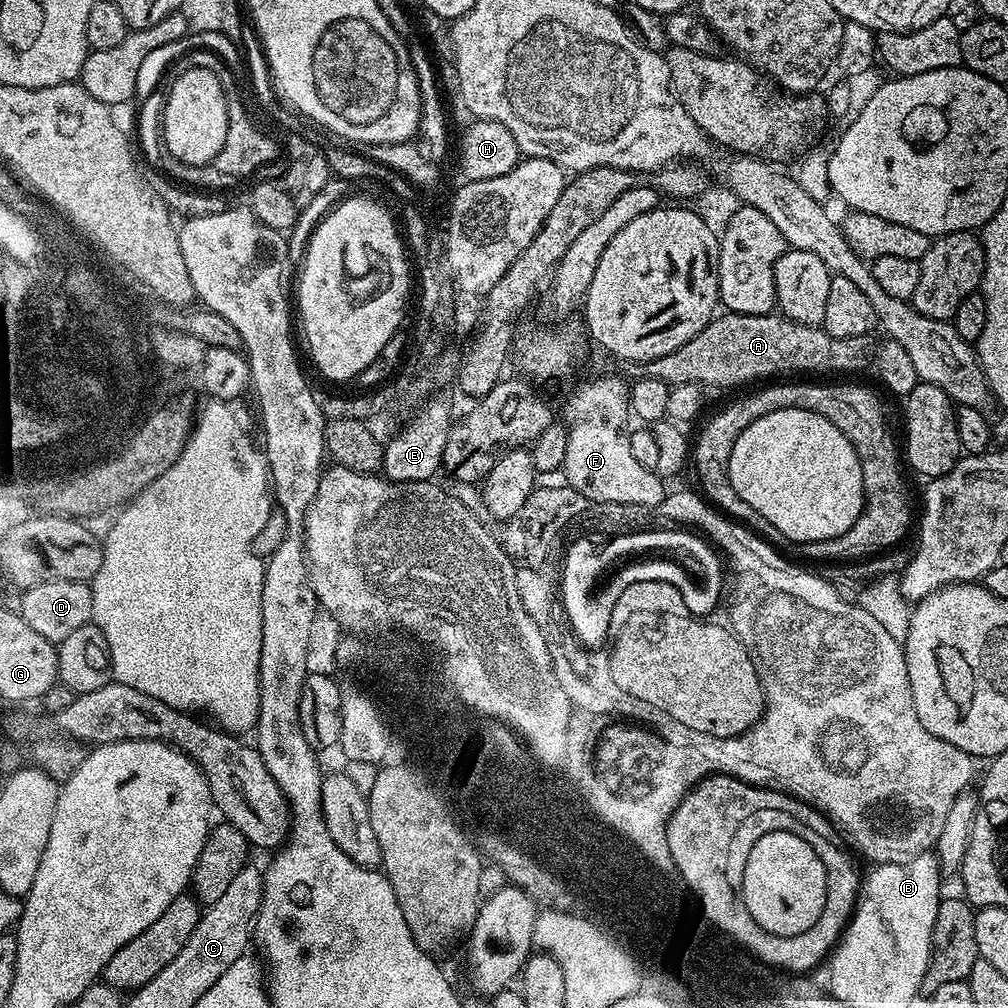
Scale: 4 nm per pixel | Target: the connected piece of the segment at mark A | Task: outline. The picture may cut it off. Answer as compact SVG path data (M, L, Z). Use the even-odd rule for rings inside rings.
M725 311L724 316L717 315L715 318L709 319L708 325L698 333L694 338L690 338L690 342L686 342L682 346L678 346L678 350L670 350L670 354L662 354L662 358L654 358L653 360L645 360L642 364L643 375L650 378L656 378L662 383L669 386L674 384L699 384L705 389L708 388L736 388L739 384L748 384L751 380L760 380L756 382L764 382L769 378L780 378L783 372L817 372L817 377L828 378L831 372L856 372L859 368L869 367L870 361L874 356L873 345L868 345L870 342L868 336L855 336L854 338L834 338L822 326L815 324L799 324L793 320L789 320L783 314L769 314L767 316L751 316L750 314L738 314L737 312Z

